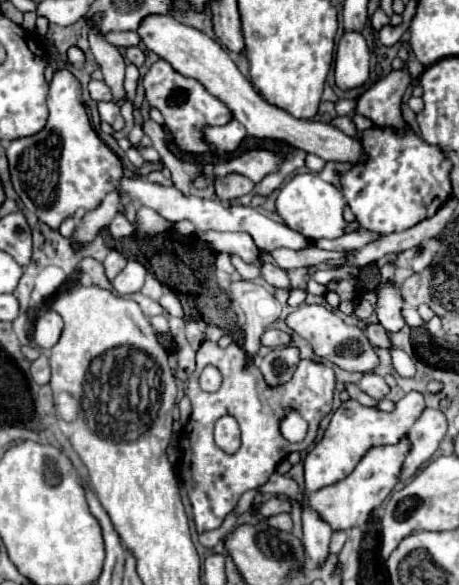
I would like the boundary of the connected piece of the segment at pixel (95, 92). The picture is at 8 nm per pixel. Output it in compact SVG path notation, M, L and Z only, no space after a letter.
M90 80L90 96L100 102L100 100L112 100L112 90L102 82L102 80Z

